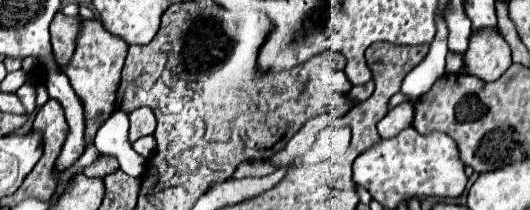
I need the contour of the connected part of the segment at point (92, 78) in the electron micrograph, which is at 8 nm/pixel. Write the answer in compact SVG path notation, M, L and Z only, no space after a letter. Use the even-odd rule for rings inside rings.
M99 20L83 22L83 30L77 40L77 50L73 54L71 64L63 72L69 76L75 94L81 98L83 110L89 110L89 120L85 120L85 146L93 144L97 130L115 110L115 94L119 88L119 78L127 50L129 44L123 38L109 34L109 30L105 30L105 26L101 26Z

